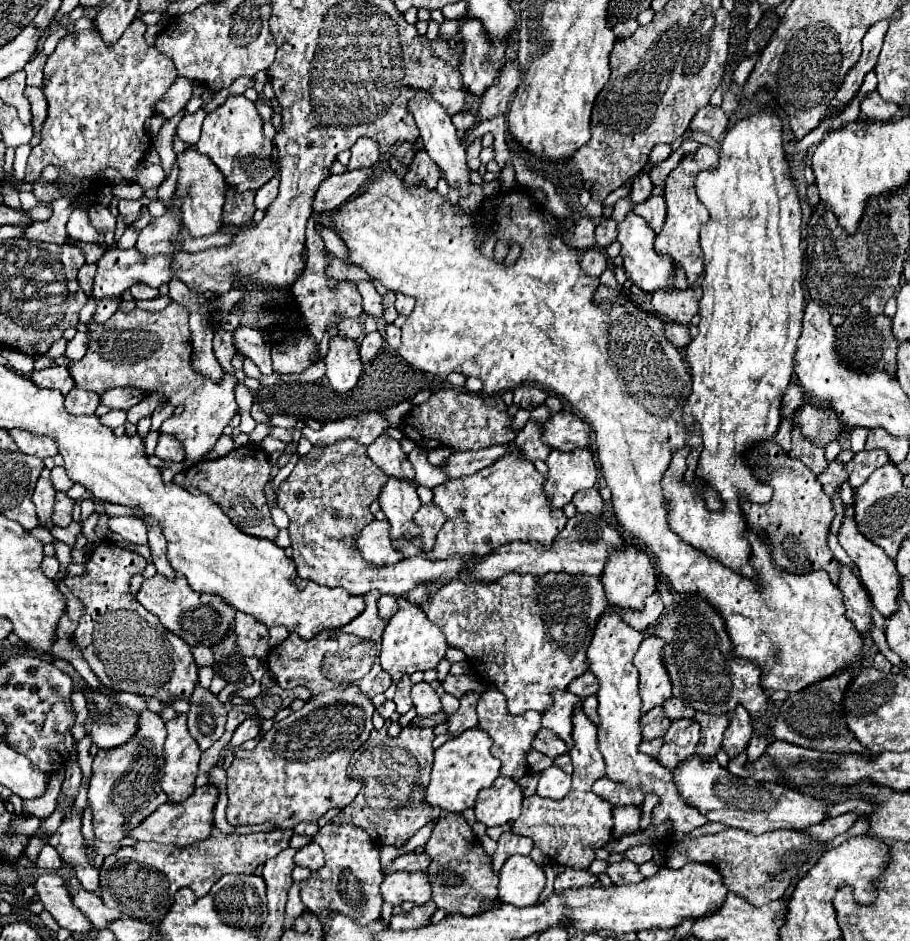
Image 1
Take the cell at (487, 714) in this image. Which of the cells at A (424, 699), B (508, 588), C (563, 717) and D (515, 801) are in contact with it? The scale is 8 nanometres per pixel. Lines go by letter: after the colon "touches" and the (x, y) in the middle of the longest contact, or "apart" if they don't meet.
A: apart
B: touches (507, 705)
C: touches (541, 719)
D: touches (509, 775)

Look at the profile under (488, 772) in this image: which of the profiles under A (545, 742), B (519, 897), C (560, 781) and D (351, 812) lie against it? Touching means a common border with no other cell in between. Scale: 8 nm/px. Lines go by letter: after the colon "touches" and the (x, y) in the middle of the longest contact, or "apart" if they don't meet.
A: apart
B: apart
C: apart
D: touches (428, 783)

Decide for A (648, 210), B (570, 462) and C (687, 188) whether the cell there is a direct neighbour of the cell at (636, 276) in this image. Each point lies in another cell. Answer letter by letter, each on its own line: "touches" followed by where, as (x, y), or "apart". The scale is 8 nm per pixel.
A: touches (645, 220)
B: apart
C: touches (663, 254)

